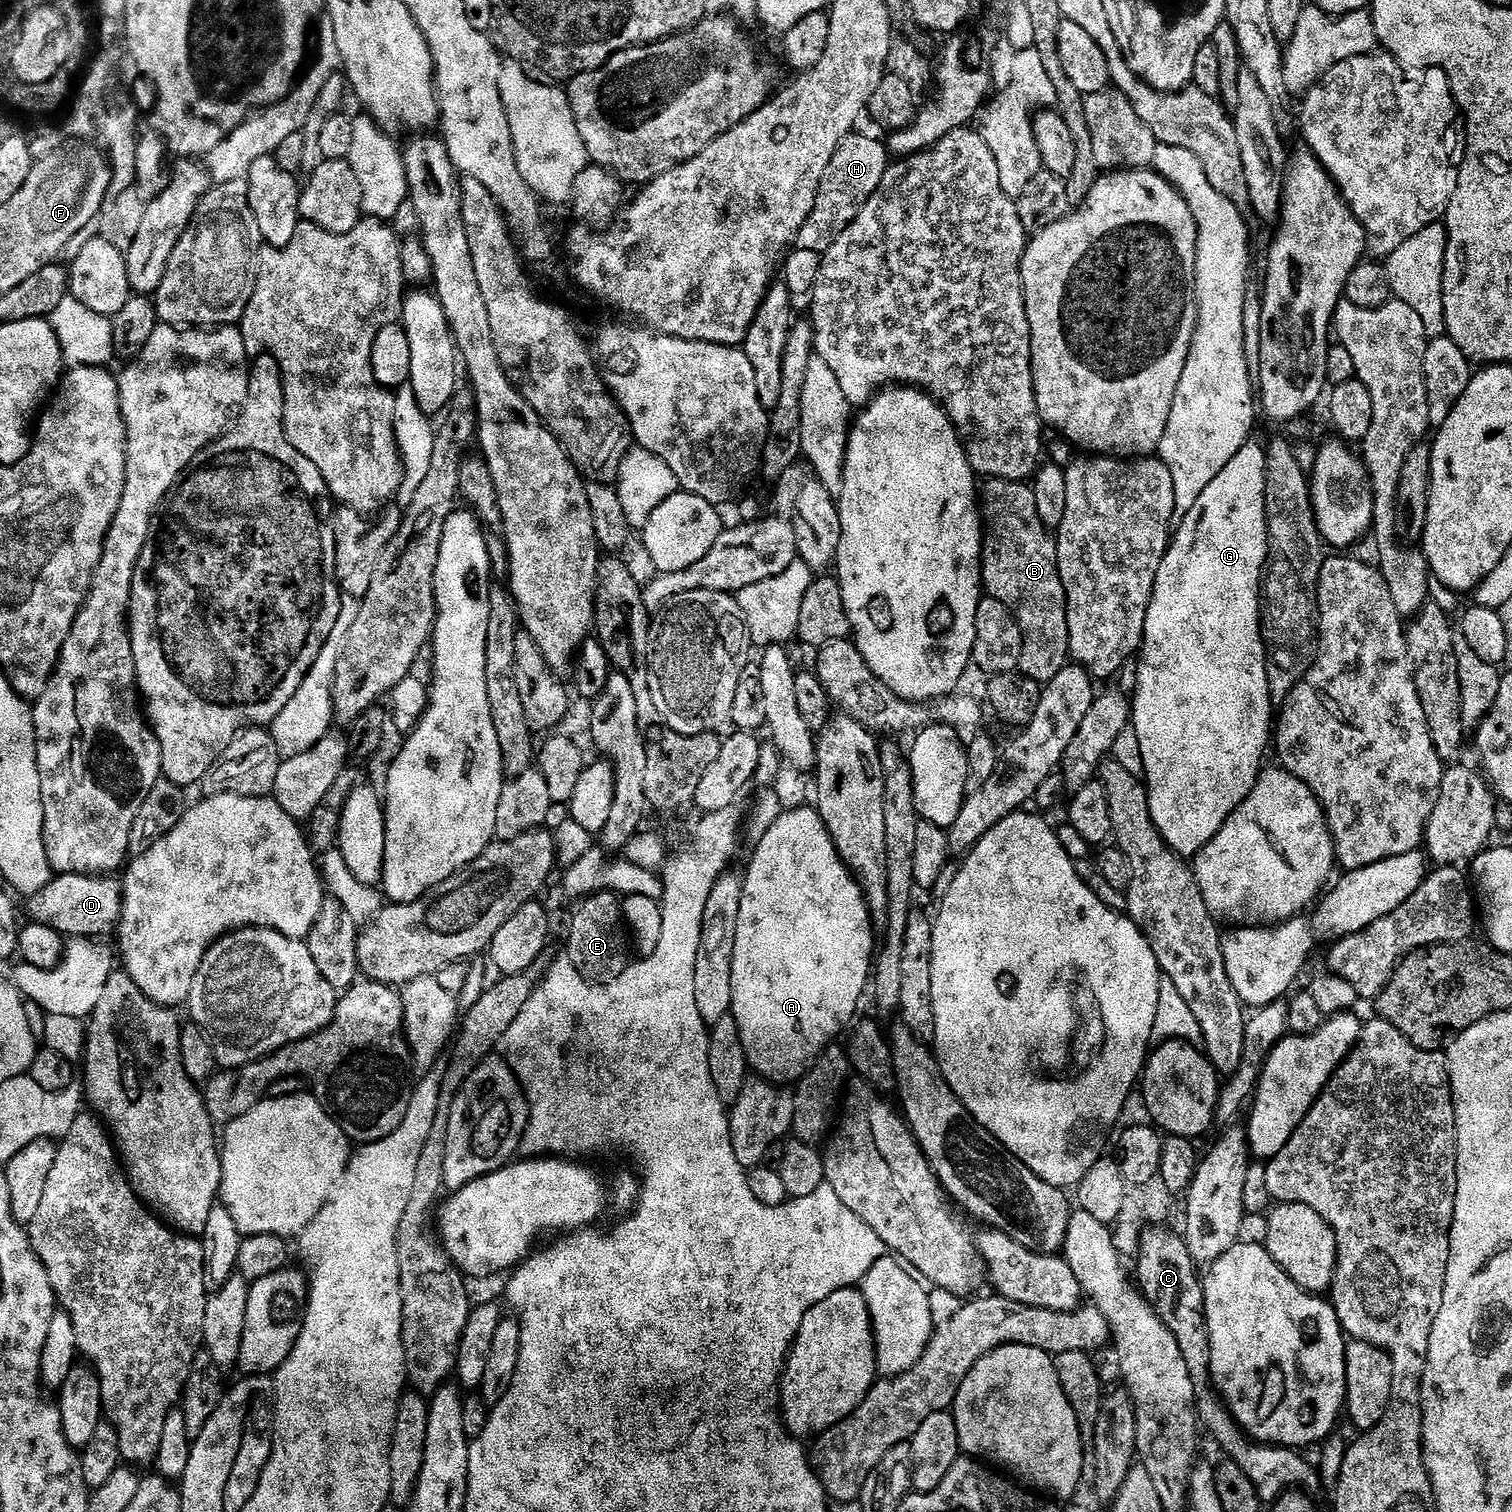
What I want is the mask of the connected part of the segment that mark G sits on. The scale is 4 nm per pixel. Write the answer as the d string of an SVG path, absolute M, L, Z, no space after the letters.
M1249 442L1226 462L1222 474L1198 494L1198 502L1190 506L1190 514L1179 521L1168 546L1168 553L1162 558L1162 566L1158 566L1158 578L1154 582L1154 594L1146 614L1144 627L1144 643L1138 653L1140 665L1136 668L1136 697L1131 697L1132 718L1130 724L1138 732L1139 745L1142 748L1142 760L1145 770L1142 779L1148 790L1150 814L1154 826L1158 826L1158 834L1173 848L1179 856L1194 858L1222 830L1226 818L1234 814L1234 810L1250 794L1250 790L1259 778L1262 765L1265 763L1264 751L1269 751L1270 737L1274 732L1274 705L1268 681L1268 654L1264 647L1262 631L1262 581L1268 562L1268 519L1266 518L1266 462L1268 454L1265 445Z

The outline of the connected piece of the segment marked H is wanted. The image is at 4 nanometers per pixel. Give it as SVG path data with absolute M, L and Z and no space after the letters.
M848 135L840 143L838 150L834 150L834 158L830 158L830 166L826 166L826 174L820 183L814 210L810 210L806 226L802 226L802 230L796 235L795 247L824 253L827 248L834 246L842 230L846 230L846 226L854 222L864 203L878 190L890 163L890 153L883 139L856 135Z

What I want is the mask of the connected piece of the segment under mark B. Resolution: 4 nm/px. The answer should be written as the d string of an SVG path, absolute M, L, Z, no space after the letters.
M985 479L982 484L982 527L984 529L984 554L980 558L980 571L982 573L982 588L987 595L992 596L998 602L1002 602L1012 611L1012 617L1018 622L1022 630L1024 645L1022 646L1022 658L1018 669L1020 675L1030 678L1040 685L1046 685L1058 674L1058 670L1067 668L1070 663L1070 626L1068 625L1068 603L1066 602L1066 590L1062 586L1062 578L1058 570L1058 554L1056 553L1056 541L1053 533L1038 518L1038 505L1034 502L1034 494L1027 483L1019 480L993 480Z

